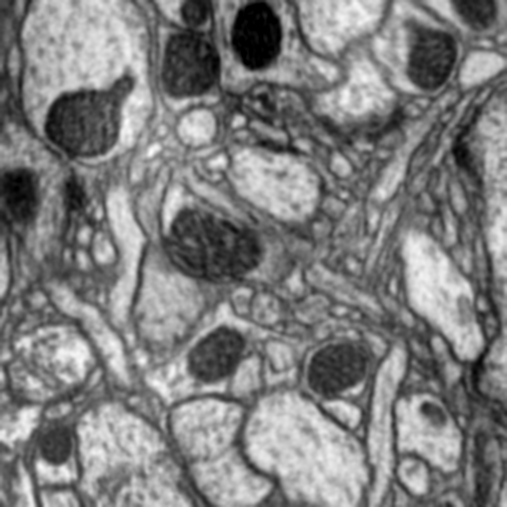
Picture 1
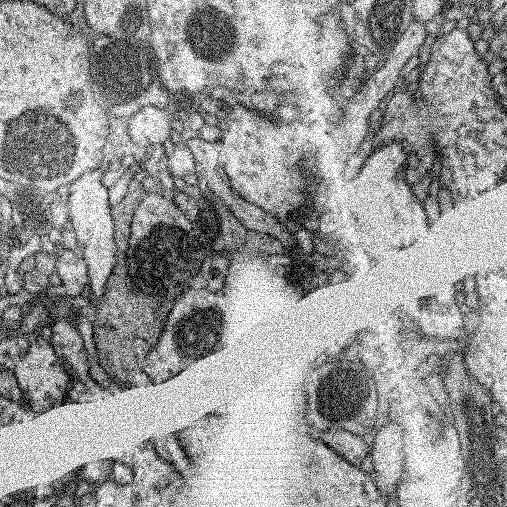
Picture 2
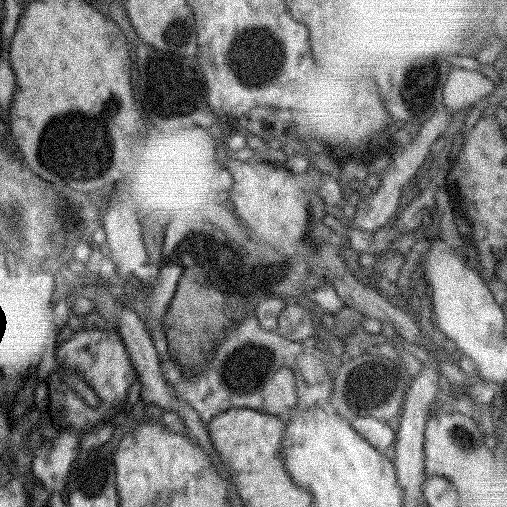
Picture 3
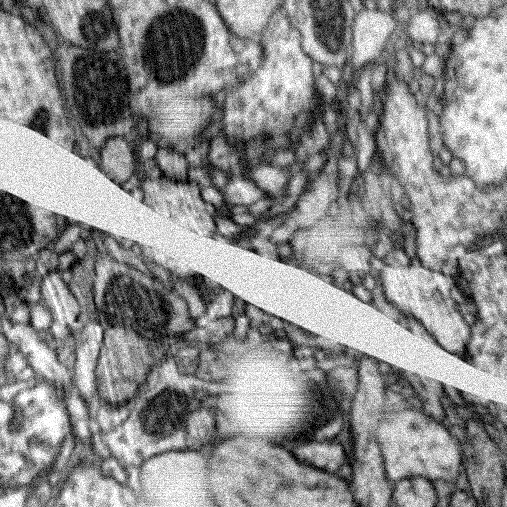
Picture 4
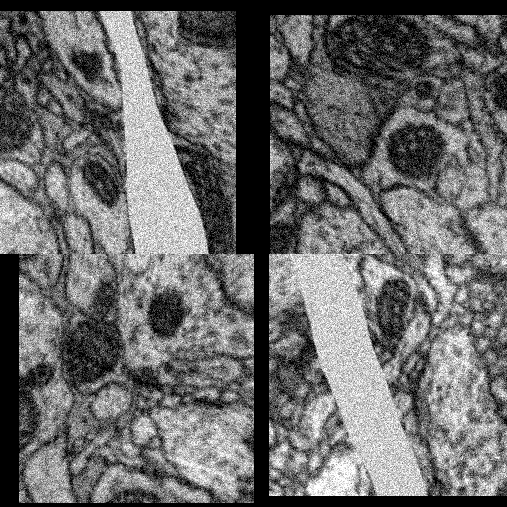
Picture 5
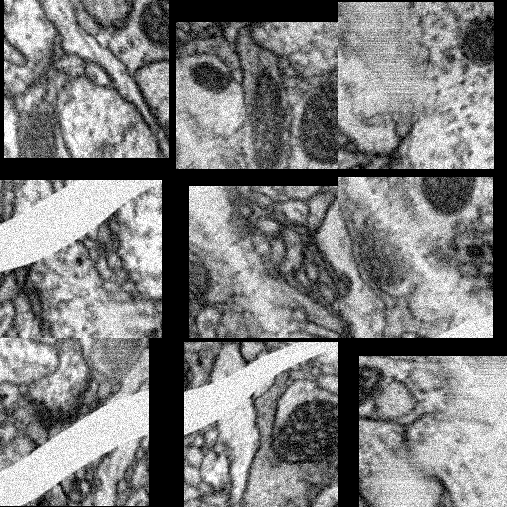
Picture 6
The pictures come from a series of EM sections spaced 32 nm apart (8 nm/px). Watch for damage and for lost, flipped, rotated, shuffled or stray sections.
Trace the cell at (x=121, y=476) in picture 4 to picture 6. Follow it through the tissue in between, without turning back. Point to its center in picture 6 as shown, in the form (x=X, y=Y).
(x=96, y=73)

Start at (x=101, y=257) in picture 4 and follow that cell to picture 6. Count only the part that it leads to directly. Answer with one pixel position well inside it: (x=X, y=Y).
(x=316, y=425)

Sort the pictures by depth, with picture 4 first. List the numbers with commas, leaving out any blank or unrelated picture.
4, 1, 3, 6, 2, 5

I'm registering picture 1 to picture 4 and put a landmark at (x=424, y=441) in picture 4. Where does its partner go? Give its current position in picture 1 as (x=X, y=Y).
(x=432, y=425)

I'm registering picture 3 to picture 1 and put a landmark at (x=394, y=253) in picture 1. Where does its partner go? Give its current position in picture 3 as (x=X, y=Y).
(x=426, y=278)

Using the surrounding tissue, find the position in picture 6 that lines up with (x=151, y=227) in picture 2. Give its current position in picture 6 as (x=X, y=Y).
(x=296, y=407)

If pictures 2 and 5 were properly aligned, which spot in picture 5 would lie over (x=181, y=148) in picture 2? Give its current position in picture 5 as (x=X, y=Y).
(x=143, y=419)

